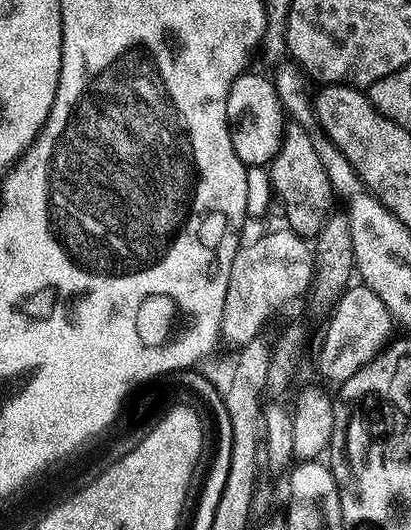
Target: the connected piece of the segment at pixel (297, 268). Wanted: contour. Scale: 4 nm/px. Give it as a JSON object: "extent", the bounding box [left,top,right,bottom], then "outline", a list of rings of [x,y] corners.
{"extent":[221,228,315,347],"outline":[[[290,228],[283,230],[271,230],[268,234],[260,236],[256,242],[240,245],[235,254],[233,268],[229,272],[229,288],[223,305],[223,325],[221,334],[224,339],[236,342],[236,347],[243,347],[247,341],[253,340],[259,335],[259,331],[268,325],[270,316],[274,310],[282,308],[286,302],[299,298],[311,289],[311,280],[315,277],[315,255],[308,239],[304,235],[295,233]]]}

